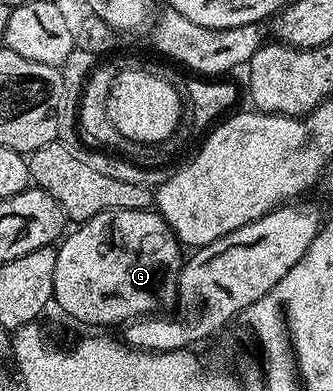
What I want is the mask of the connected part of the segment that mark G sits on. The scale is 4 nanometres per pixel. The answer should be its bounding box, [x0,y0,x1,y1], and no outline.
[52,210,183,329]

